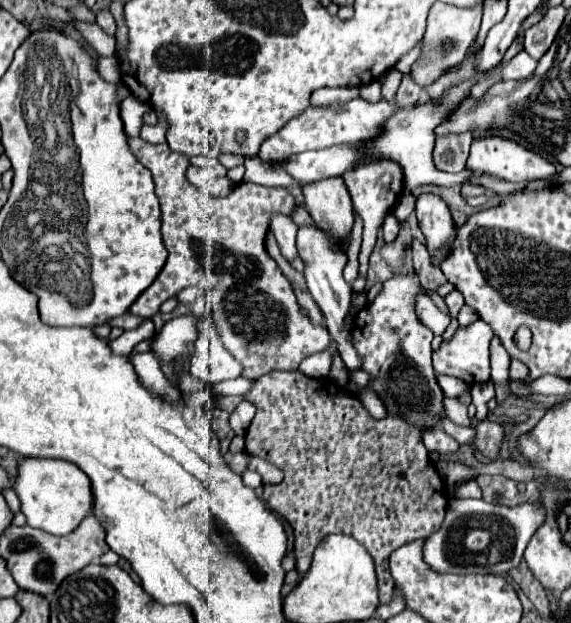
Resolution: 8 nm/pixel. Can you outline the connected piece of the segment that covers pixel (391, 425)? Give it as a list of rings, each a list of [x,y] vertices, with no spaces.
[[[274,371],[274,373],[266,373],[266,377],[260,377],[256,381],[256,385],[252,387],[252,391],[248,391],[244,395],[248,401],[252,401],[258,411],[256,411],[256,417],[252,419],[250,427],[248,427],[248,433],[246,433],[246,451],[250,455],[256,455],[256,457],[262,457],[266,459],[268,463],[276,465],[282,473],[284,473],[284,479],[282,483],[278,485],[264,485],[264,501],[268,503],[268,507],[278,513],[280,517],[284,517],[292,529],[294,529],[294,557],[296,557],[296,571],[304,577],[306,571],[308,571],[308,563],[312,561],[312,553],[316,549],[316,545],[330,533],[344,533],[344,535],[352,535],[358,543],[362,543],[366,547],[366,551],[372,555],[374,563],[376,563],[376,573],[378,573],[378,591],[380,591],[380,603],[388,603],[392,601],[392,595],[394,595],[394,579],[390,575],[390,567],[388,567],[388,557],[394,549],[398,549],[400,545],[404,543],[410,543],[414,539],[426,539],[430,537],[434,531],[440,529],[442,521],[444,521],[444,515],[446,515],[446,505],[448,505],[448,499],[446,499],[446,485],[442,481],[442,477],[438,475],[438,471],[434,469],[434,465],[430,463],[428,459],[428,451],[422,443],[422,433],[418,429],[414,429],[410,423],[402,421],[400,417],[384,417],[384,419],[372,419],[366,409],[360,405],[360,401],[346,393],[340,385],[336,385],[336,381],[330,381],[330,379],[312,379],[312,377],[306,377],[304,373],[300,371]]]

